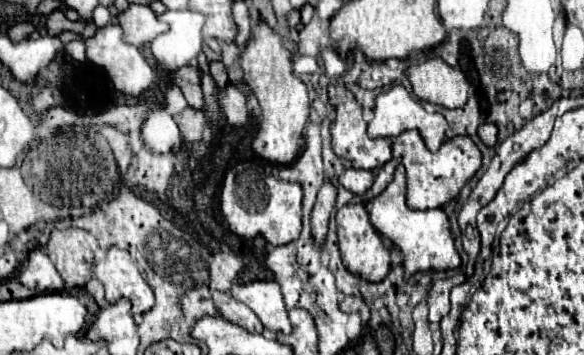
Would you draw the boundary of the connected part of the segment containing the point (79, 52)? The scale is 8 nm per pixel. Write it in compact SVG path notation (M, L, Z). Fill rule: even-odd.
M74 40L65 45L65 51L77 61L82 62L86 60L86 48L83 40Z

